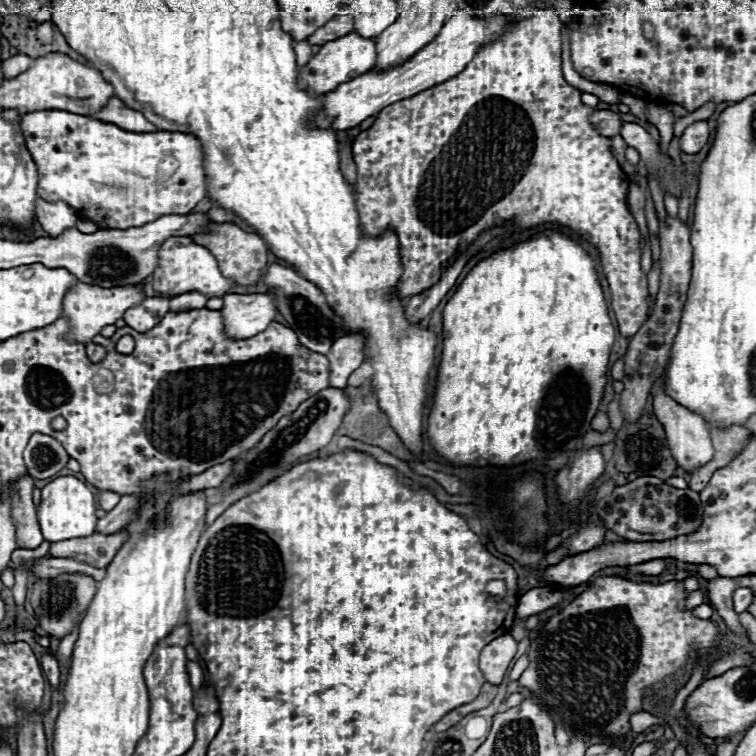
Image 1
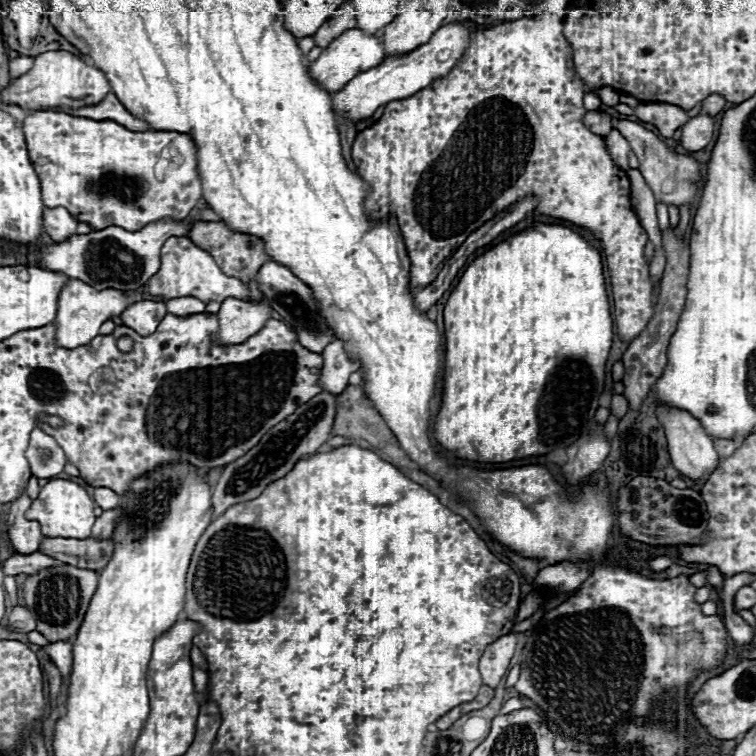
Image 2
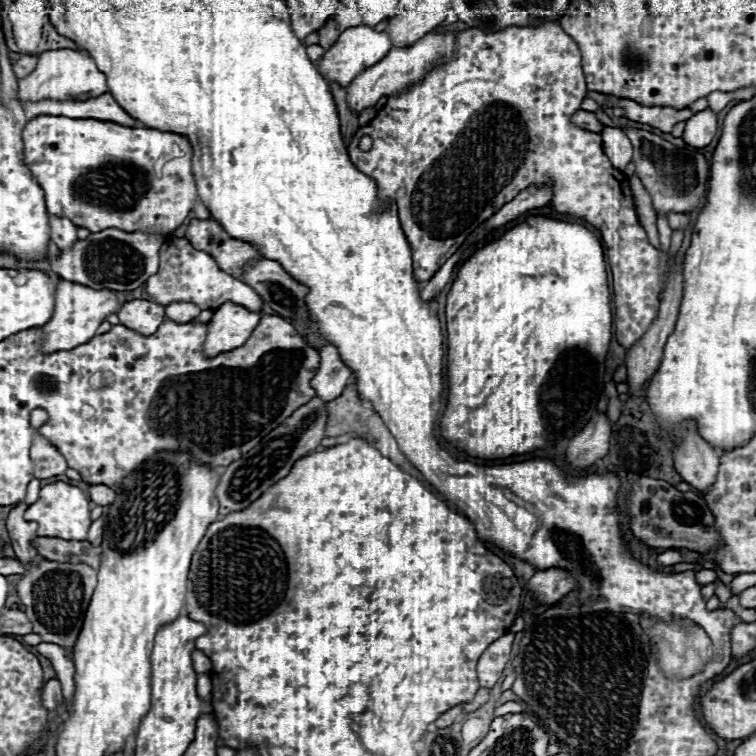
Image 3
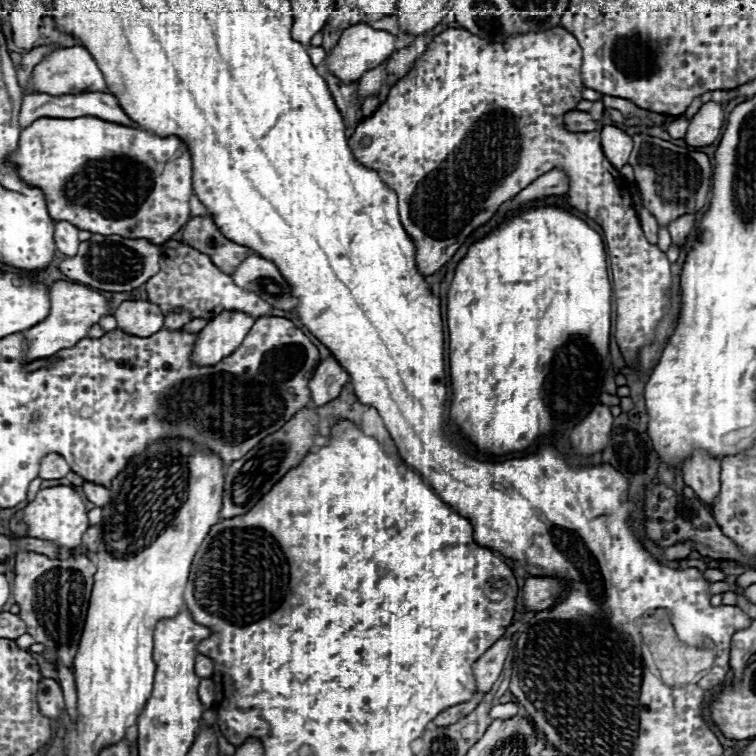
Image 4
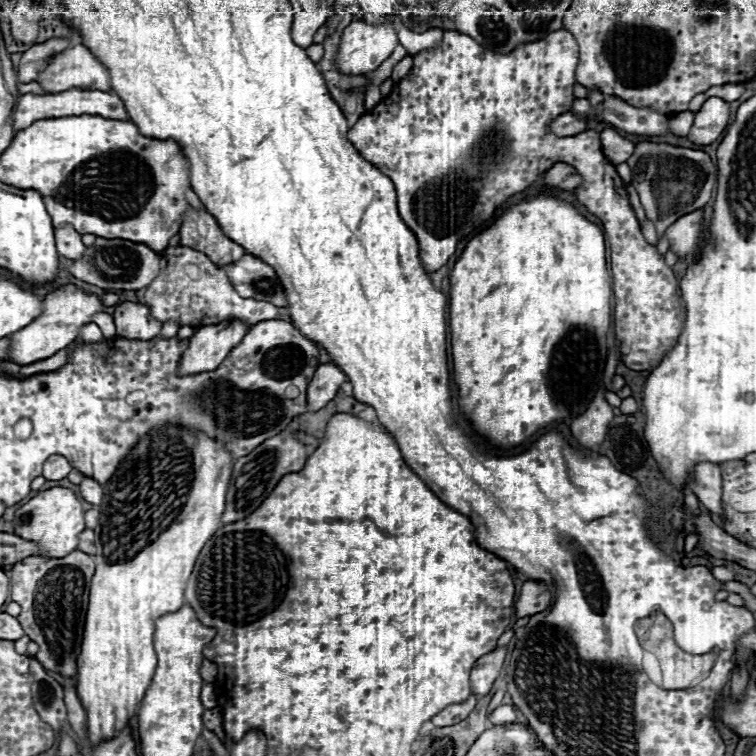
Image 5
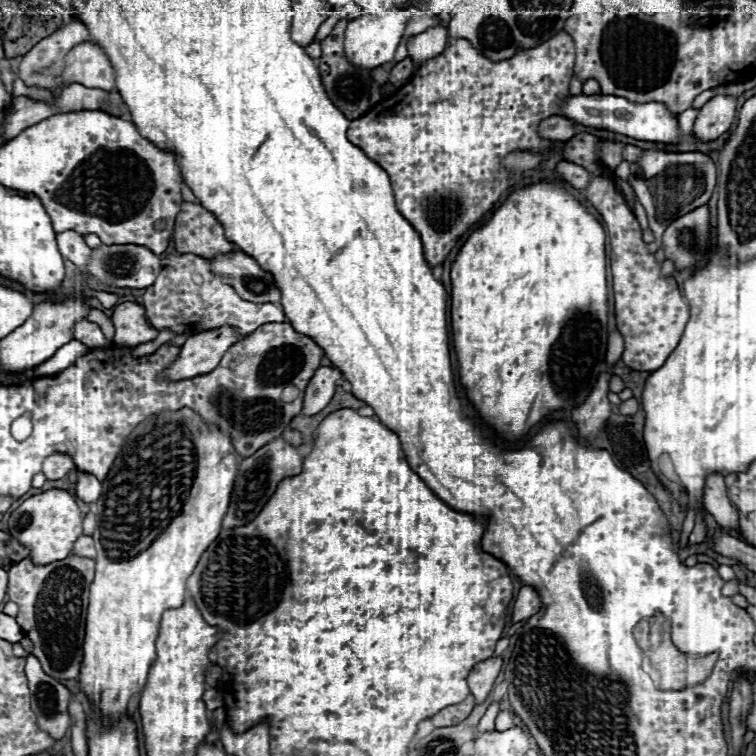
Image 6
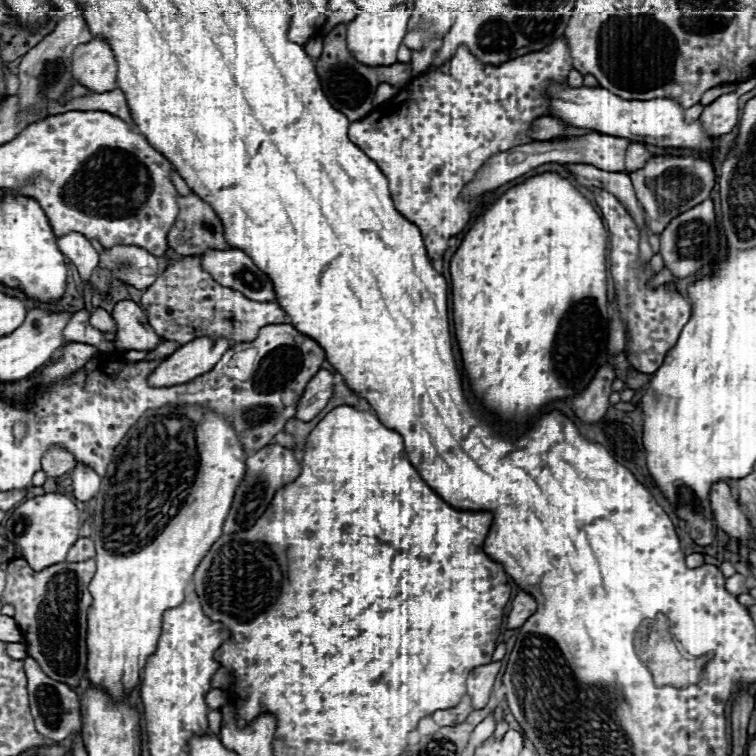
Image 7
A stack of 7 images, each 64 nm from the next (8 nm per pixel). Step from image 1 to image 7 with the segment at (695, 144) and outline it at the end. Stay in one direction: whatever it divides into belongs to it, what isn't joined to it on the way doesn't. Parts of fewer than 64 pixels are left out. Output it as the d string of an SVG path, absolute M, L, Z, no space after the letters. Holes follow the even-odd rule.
M722 94L716 98L704 108L700 120L710 136L732 132L732 128L738 124L738 94Z

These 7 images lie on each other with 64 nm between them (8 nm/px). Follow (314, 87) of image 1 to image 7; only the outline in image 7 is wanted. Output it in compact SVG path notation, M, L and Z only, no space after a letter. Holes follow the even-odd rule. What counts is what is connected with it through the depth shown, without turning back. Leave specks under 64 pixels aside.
M398 4L392 10L388 10L382 18L372 18L370 14L358 14L348 24L348 48L362 60L362 64L396 64L396 52L402 44L402 38L408 32L408 20L410 20L410 8L408 4Z

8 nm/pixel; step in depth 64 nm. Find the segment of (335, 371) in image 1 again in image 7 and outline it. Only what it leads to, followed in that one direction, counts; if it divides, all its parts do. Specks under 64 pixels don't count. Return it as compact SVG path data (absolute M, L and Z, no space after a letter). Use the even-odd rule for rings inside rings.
M320 370L306 386L298 408L296 408L296 420L308 422L312 420L330 400L332 396L332 374L328 370Z

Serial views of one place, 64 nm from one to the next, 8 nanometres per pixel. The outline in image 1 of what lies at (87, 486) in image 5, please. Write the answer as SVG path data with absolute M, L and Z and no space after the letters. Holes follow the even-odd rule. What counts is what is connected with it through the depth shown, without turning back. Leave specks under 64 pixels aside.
M102 490L100 494L98 494L98 504L100 504L100 508L102 510L112 510L116 504L120 502L120 496L116 494L116 492L110 492L110 490Z

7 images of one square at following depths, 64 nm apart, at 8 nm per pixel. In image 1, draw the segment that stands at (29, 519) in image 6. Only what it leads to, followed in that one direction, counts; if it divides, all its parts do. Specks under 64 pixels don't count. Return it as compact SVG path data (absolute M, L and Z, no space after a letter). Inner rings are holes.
M62 476L52 482L48 482L42 488L42 500L36 506L36 516L44 534L44 540L58 542L58 540L70 540L70 538L86 538L94 534L98 516L96 516L96 496L90 492L90 488L80 482L74 476Z

